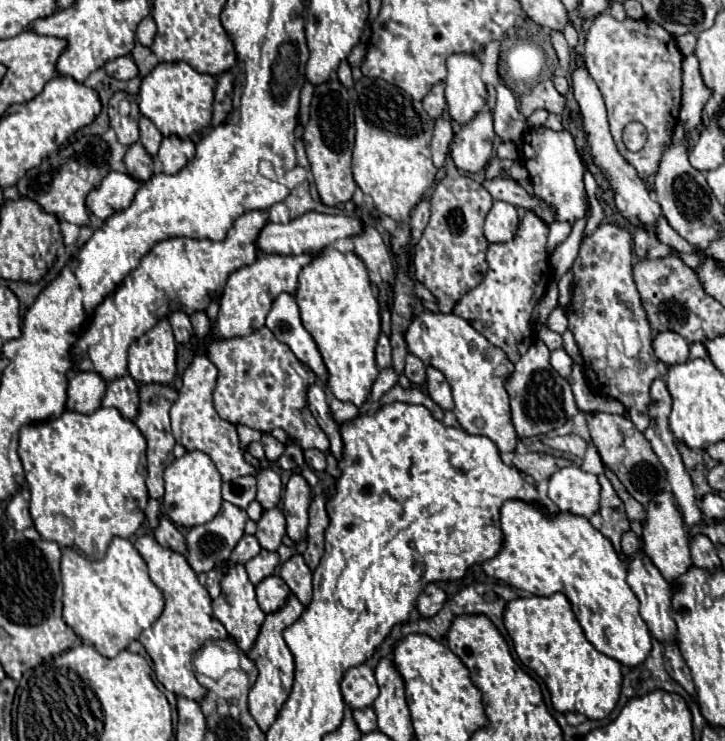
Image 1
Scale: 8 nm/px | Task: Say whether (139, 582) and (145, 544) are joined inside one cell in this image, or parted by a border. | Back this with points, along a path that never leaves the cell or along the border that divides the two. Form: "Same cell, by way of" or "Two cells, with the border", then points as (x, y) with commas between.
Two cells, with the border (132, 539), (135, 549), (137, 549), (139, 555), (143, 557), (147, 564), (151, 581), (163, 592), (164, 609), (160, 616)

